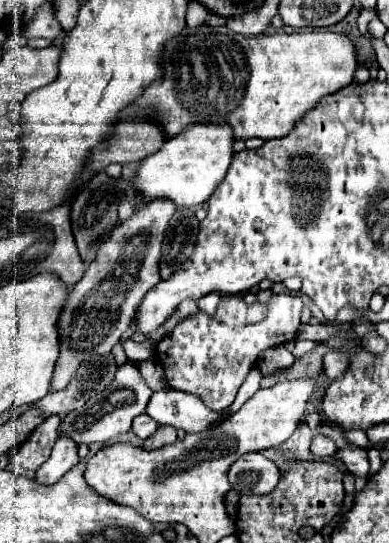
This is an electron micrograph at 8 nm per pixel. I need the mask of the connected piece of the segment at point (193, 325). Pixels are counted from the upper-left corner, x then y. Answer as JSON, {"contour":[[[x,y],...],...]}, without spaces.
{"contour":[[[274,294],[270,298],[270,302],[266,302],[266,304],[262,304],[262,302],[246,304],[242,296],[224,296],[220,300],[214,316],[196,312],[196,314],[184,318],[168,336],[164,336],[156,344],[154,354],[164,368],[170,388],[198,396],[210,410],[224,410],[226,406],[230,406],[234,402],[244,378],[256,364],[258,354],[268,348],[292,342],[298,336],[300,312],[302,312],[302,298],[294,296],[294,294]]]}

